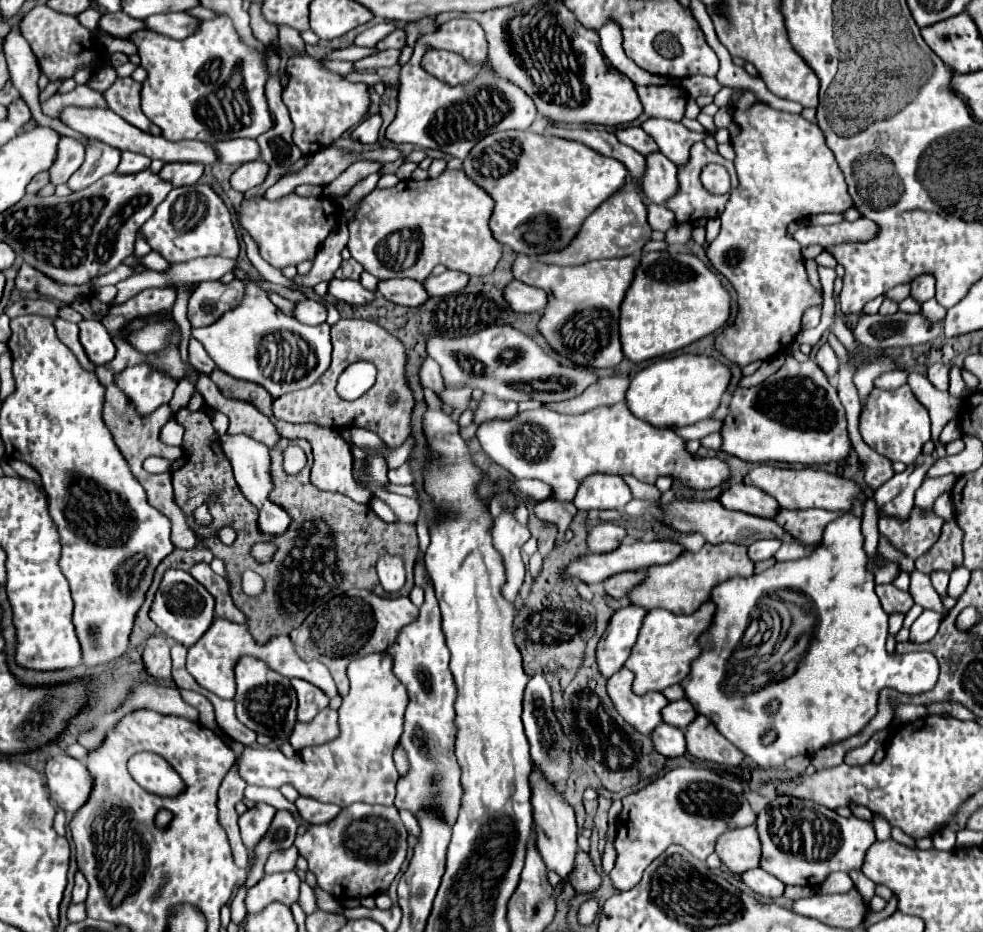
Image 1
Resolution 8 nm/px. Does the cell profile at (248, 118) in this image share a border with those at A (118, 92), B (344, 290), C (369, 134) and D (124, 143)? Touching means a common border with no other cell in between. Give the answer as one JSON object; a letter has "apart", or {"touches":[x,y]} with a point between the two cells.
{"A":{"touches":[144,112]},"B":"apart","C":"apart","D":{"touches":[185,139]}}

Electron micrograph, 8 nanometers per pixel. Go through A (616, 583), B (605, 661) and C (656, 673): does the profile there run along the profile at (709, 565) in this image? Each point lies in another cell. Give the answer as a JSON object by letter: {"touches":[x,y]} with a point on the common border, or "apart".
{"A":{"touches":[637,586]},"B":{"touches":[638,605]},"C":{"touches":[677,613]}}

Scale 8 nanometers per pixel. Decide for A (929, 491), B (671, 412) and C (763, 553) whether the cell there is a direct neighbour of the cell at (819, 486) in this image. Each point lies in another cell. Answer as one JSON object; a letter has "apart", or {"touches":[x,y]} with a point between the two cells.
{"A":"apart","B":"apart","C":"apart"}

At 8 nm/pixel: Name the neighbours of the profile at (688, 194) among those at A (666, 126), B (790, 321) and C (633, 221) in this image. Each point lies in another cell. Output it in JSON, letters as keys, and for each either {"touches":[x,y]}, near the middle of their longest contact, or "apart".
{"A":{"touches":[689,152]},"B":{"touches":[736,175]},"C":"apart"}

